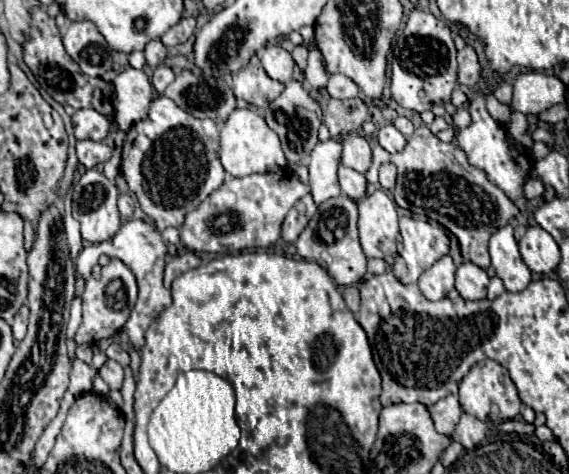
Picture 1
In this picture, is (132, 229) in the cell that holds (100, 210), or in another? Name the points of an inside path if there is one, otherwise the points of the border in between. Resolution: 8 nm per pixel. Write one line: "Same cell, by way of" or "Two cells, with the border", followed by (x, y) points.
Two cells, with the border (84, 243), (98, 244), (102, 241), (106, 241), (106, 239), (111, 239), (116, 234), (116, 231), (118, 231), (118, 229), (120, 228), (122, 221)

